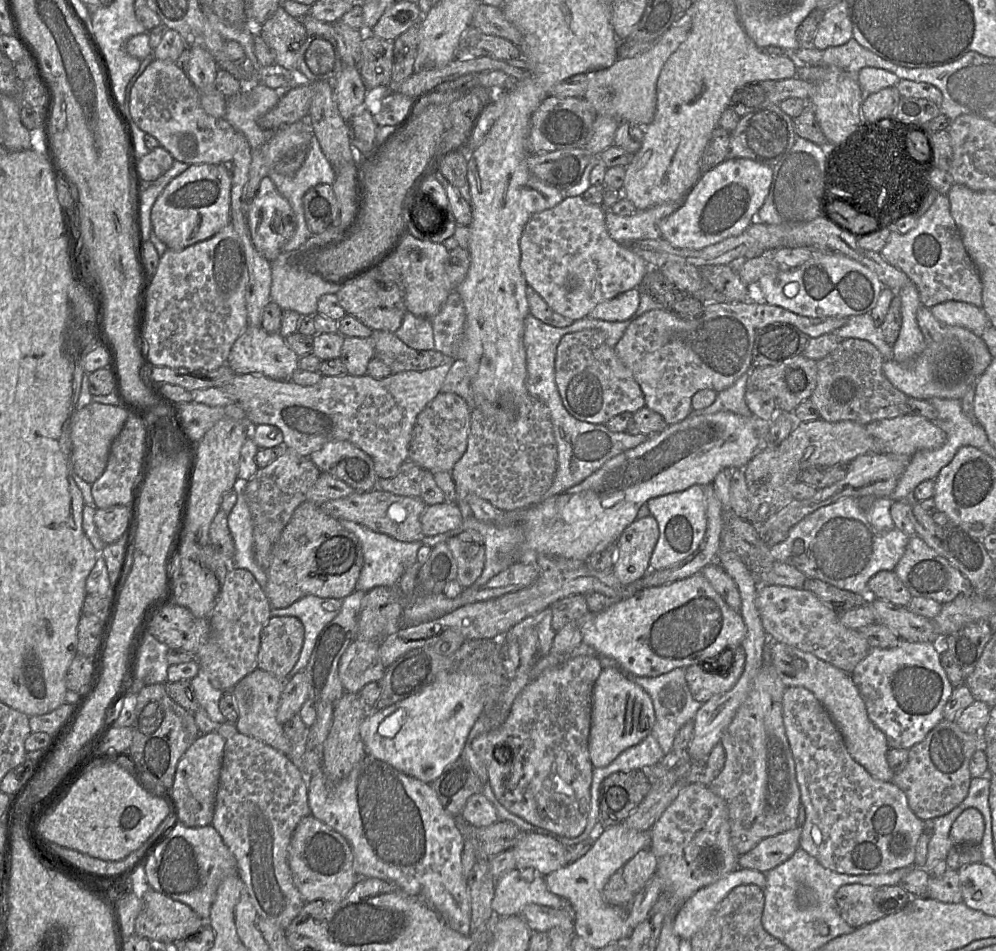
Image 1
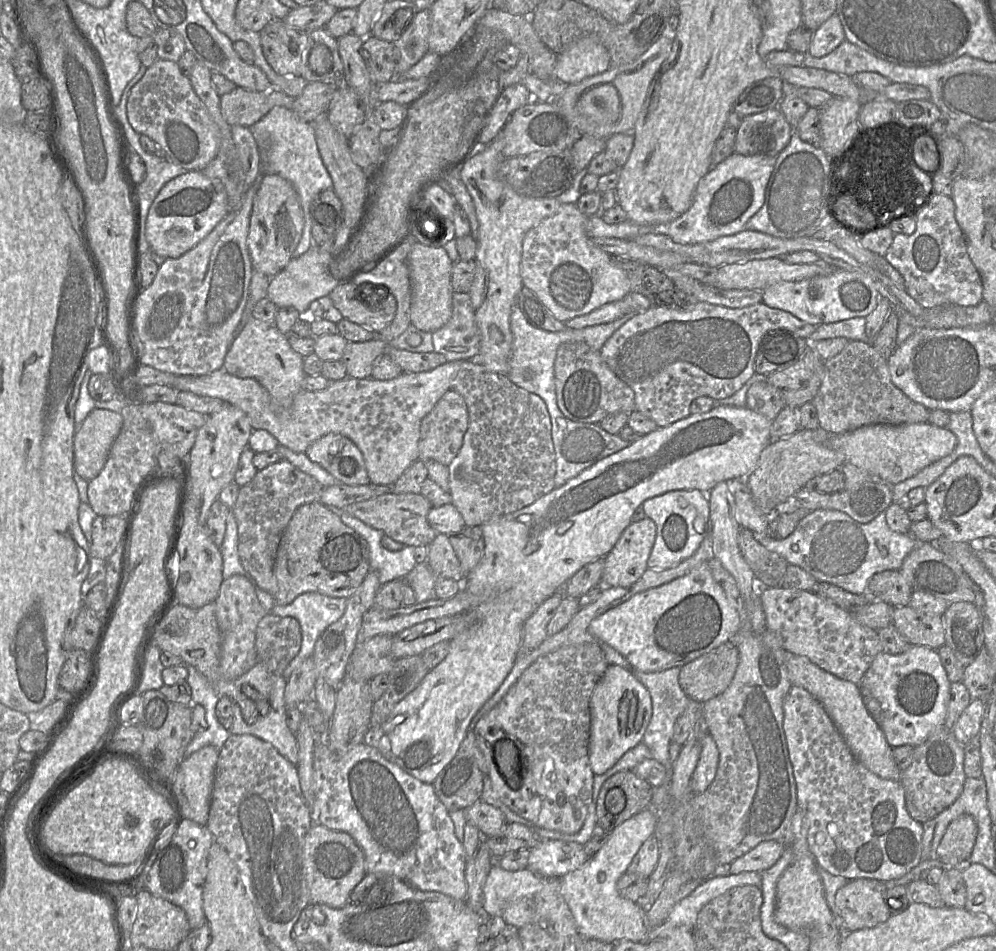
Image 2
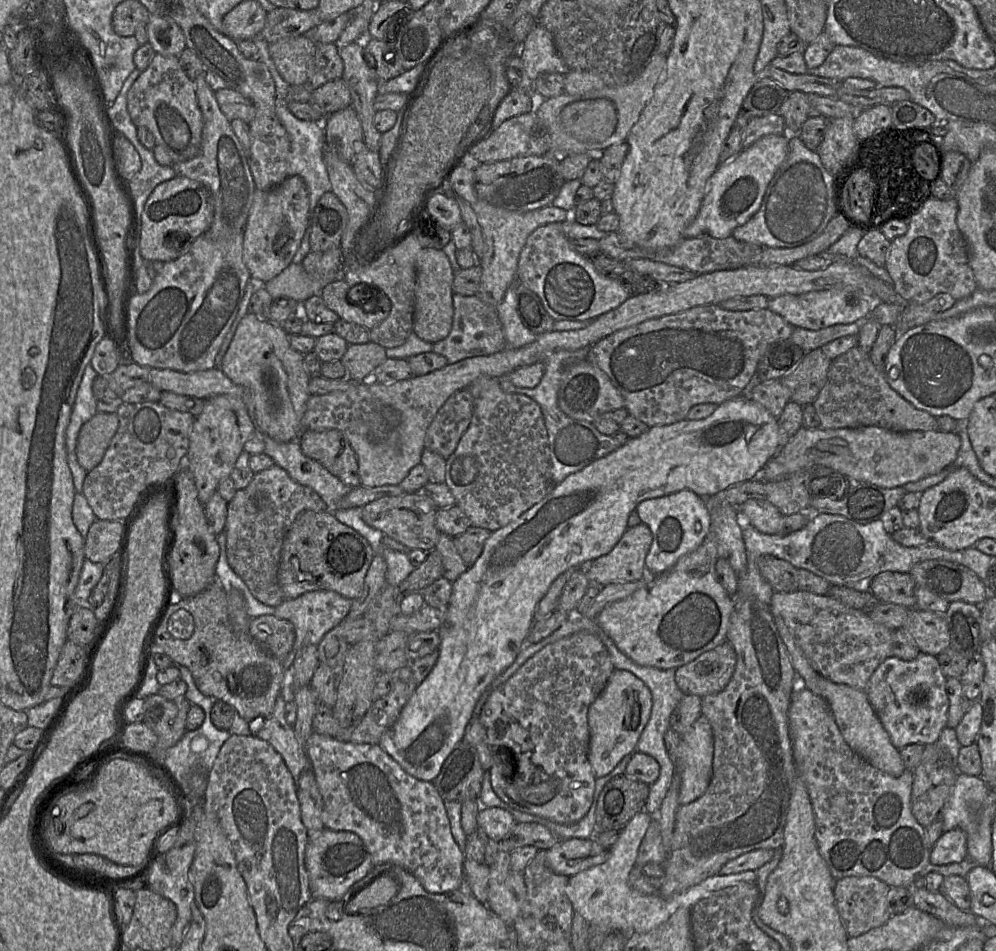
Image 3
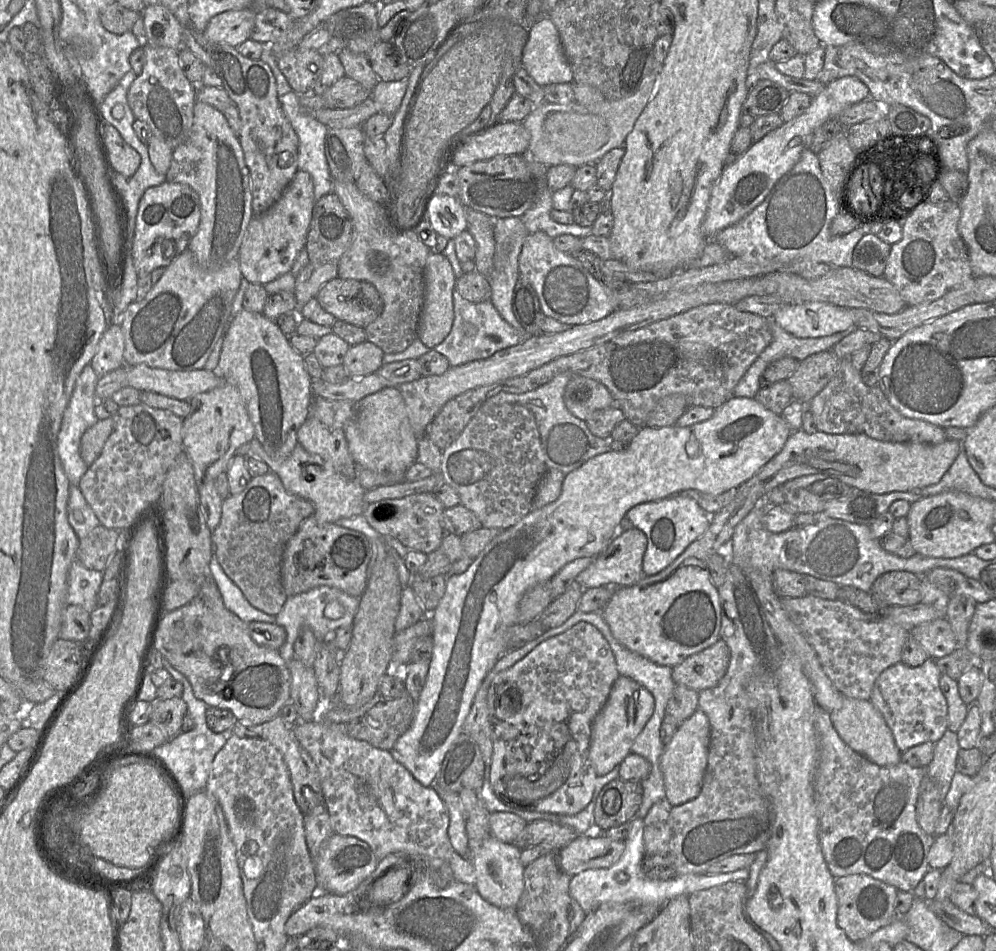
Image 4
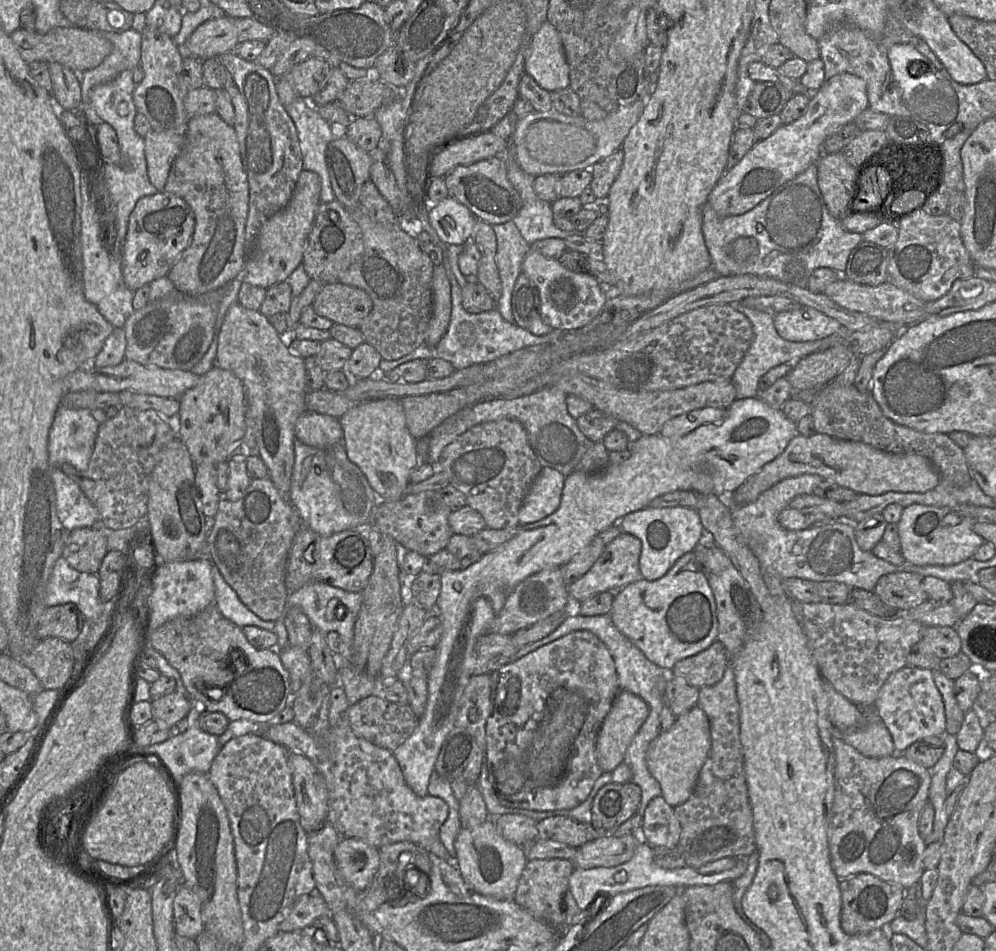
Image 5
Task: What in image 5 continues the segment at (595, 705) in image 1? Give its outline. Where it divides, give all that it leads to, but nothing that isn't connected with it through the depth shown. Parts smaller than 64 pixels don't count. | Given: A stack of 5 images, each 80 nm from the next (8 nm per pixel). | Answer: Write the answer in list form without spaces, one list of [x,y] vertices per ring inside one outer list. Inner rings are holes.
[[[619,690],[605,717],[596,741],[596,755],[602,772],[612,772],[649,714],[647,703],[639,696]]]

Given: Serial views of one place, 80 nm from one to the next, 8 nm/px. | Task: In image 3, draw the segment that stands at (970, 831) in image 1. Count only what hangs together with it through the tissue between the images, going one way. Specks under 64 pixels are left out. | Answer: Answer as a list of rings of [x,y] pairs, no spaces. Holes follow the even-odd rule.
[[[955,828],[943,832],[931,847],[929,863],[945,865],[960,862],[967,857],[967,839],[965,833]]]

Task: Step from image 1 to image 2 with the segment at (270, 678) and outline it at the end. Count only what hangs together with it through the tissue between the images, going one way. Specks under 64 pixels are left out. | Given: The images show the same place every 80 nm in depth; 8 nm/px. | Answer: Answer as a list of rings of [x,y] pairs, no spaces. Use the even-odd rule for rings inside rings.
[[[273,674],[269,711],[253,724],[248,724],[244,720],[239,705],[232,702],[234,714],[229,732],[234,735],[254,735],[266,741],[272,744],[289,762],[297,766],[298,745],[296,736],[286,723],[284,700],[286,683],[287,679],[282,674]]]

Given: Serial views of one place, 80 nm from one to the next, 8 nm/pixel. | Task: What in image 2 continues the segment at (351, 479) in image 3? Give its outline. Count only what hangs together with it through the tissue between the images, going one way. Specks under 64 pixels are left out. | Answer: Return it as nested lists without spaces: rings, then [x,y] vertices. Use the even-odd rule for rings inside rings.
[[[341,434],[322,436],[306,449],[305,454],[339,483],[357,486],[370,483],[362,452]]]

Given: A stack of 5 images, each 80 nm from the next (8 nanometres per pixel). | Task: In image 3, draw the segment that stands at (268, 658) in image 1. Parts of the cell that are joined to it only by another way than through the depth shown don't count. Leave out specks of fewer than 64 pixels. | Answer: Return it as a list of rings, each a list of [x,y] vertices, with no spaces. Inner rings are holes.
[[[261,615],[253,618],[249,633],[270,655],[282,662],[292,650],[295,641],[293,624],[275,615]]]

